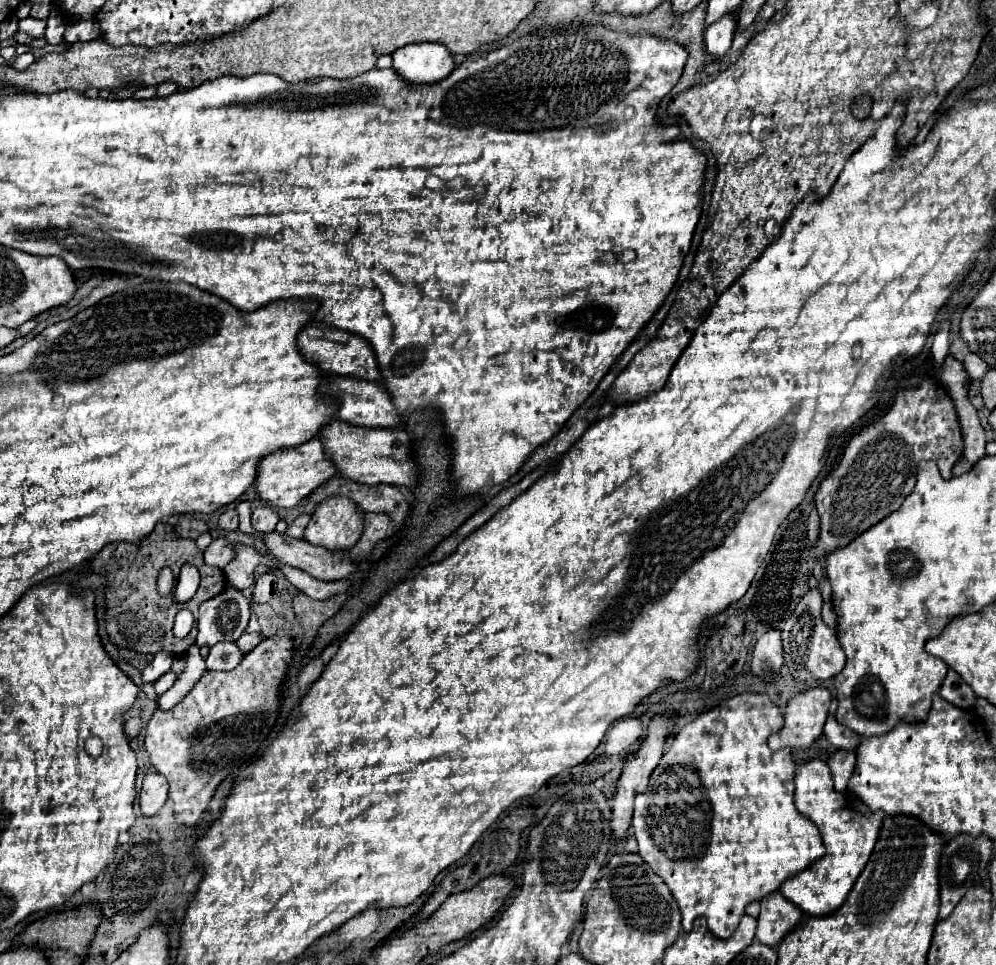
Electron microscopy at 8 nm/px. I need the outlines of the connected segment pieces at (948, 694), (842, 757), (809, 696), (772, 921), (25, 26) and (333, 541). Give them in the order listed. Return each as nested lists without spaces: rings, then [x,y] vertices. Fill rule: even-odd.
[[[955,670],[947,672],[947,676],[939,688],[939,696],[947,702],[953,702],[957,708],[973,708],[975,700],[977,700],[971,686],[965,684]]]
[[[835,752],[827,764],[833,772],[837,792],[845,792],[849,778],[853,776],[855,770],[855,752]]]
[[[811,688],[793,696],[787,704],[785,726],[769,738],[769,748],[809,748],[823,734],[829,702],[831,694],[825,688]]]
[[[779,892],[773,896],[765,896],[761,900],[761,914],[759,914],[759,928],[757,928],[757,940],[765,946],[775,948],[799,922],[803,920],[803,912],[789,904]]]
[[[25,18],[25,20],[19,20],[19,32],[25,32],[25,34],[29,34],[29,36],[33,36],[33,38],[37,38],[37,36],[41,36],[43,32],[45,32],[45,20],[35,20],[35,18]]]
[[[333,496],[317,504],[305,530],[305,538],[311,544],[329,550],[353,548],[363,534],[363,520],[365,516],[353,500]]]

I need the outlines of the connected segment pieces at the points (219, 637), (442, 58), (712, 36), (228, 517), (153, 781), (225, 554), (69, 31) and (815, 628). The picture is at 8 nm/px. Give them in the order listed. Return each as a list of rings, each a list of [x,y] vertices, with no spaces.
[[[233,588],[221,592],[199,606],[197,646],[215,646],[217,642],[235,642],[246,630],[251,607],[243,594]]]
[[[439,42],[407,44],[393,52],[393,68],[411,84],[433,84],[455,68],[455,56]]]
[[[727,12],[721,20],[705,30],[705,46],[711,56],[721,56],[731,48],[737,28],[737,12]]]
[[[225,510],[221,514],[221,520],[219,520],[219,526],[223,530],[237,530],[239,528],[239,514],[235,510]]]
[[[145,774],[143,788],[139,792],[141,812],[145,816],[155,816],[157,810],[167,802],[167,780],[161,774]]]
[[[217,538],[211,542],[211,546],[205,550],[205,562],[209,566],[225,568],[235,558],[235,550],[229,546],[225,538]]]
[[[80,20],[67,25],[64,39],[72,44],[100,38],[103,34],[104,32],[93,20]]]
[[[817,588],[809,590],[803,600],[797,604],[793,616],[783,626],[783,652],[785,652],[785,668],[797,680],[813,682],[813,680],[829,680],[835,678],[845,668],[845,652],[837,642],[835,630],[825,626],[821,620],[821,594]]]

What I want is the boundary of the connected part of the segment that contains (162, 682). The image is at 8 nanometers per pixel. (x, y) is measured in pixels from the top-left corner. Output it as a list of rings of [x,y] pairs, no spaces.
[[[169,670],[165,676],[161,676],[153,686],[155,686],[155,690],[159,692],[159,694],[163,694],[163,692],[167,692],[173,684],[175,684],[175,680],[177,680],[177,674],[173,672],[173,670]]]

